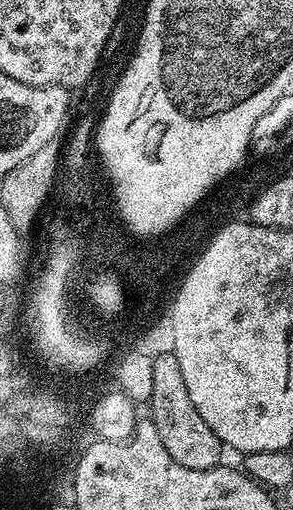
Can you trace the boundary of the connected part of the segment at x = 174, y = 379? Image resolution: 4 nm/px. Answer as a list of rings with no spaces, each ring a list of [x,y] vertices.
[[[162,356],[156,358],[152,366],[152,394],[148,401],[148,418],[156,426],[156,434],[160,434],[160,442],[164,442],[164,450],[180,466],[188,466],[188,470],[208,470],[209,468],[219,467],[218,460],[224,453],[224,446],[208,430],[208,422],[196,414],[188,394],[184,390],[184,382],[178,373],[178,363],[174,356]]]

